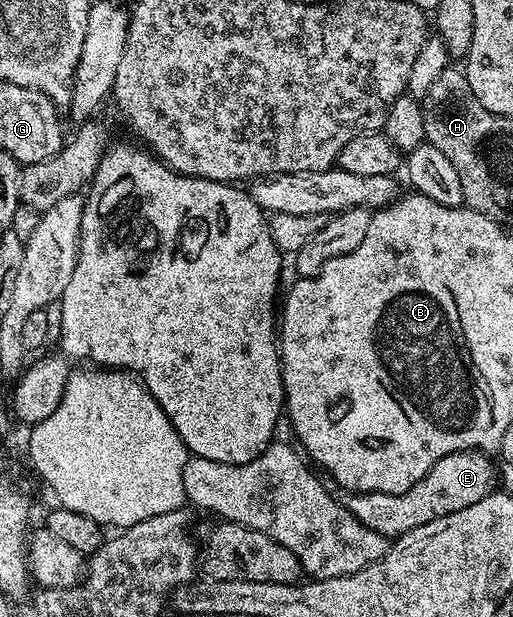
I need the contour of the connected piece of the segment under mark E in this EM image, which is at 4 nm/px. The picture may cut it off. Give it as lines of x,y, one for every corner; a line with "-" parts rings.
475,450
446,454
446,458
438,458
428,473
402,494
345,491
342,503
358,522
370,526
370,530
395,538
418,526
426,526
426,522
434,522
434,518
446,518
446,514
454,514
454,510
466,510
466,506
474,506
474,502
482,502
482,498
497,491
497,461
492,459
489,453

